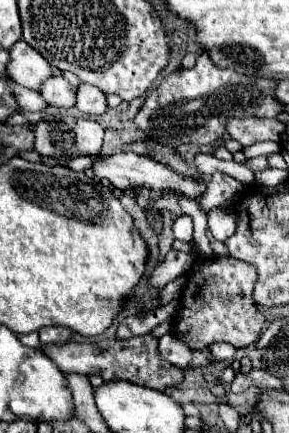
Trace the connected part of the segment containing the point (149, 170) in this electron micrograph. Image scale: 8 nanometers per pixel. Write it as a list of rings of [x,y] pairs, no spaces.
[[[126,150],[126,152],[118,152],[110,158],[102,158],[98,160],[94,166],[92,166],[96,178],[108,178],[110,184],[114,188],[120,188],[120,190],[126,190],[126,188],[150,188],[150,190],[172,190],[176,192],[178,196],[186,196],[190,200],[196,200],[200,202],[202,194],[206,192],[206,182],[204,180],[194,180],[194,178],[188,178],[188,176],[182,176],[178,172],[174,172],[170,166],[150,158],[150,156],[140,156],[132,150]]]

